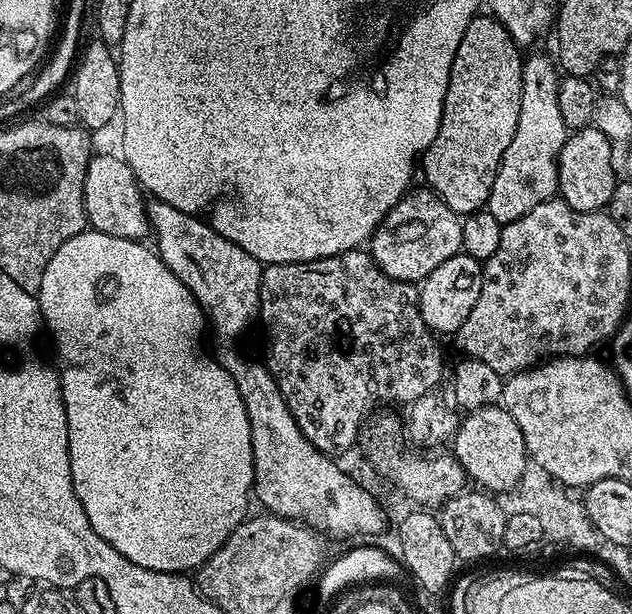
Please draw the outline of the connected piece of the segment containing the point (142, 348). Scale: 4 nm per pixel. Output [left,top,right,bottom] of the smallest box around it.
[37,230,255,574]

